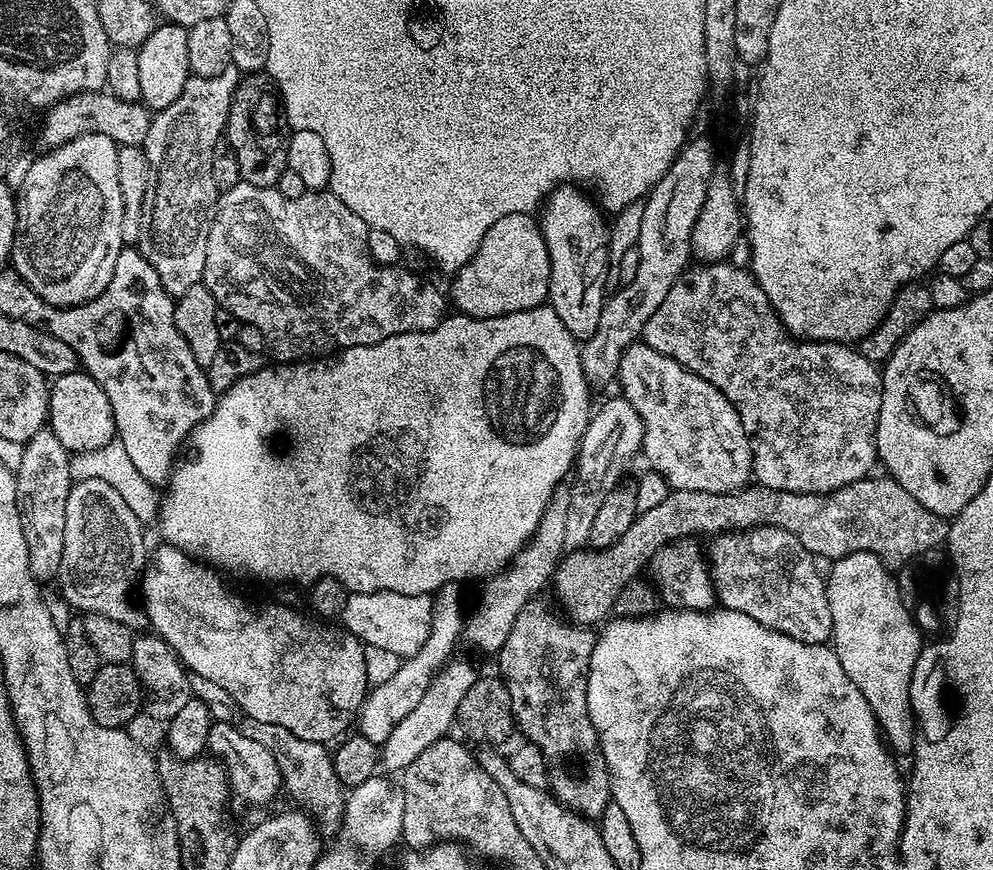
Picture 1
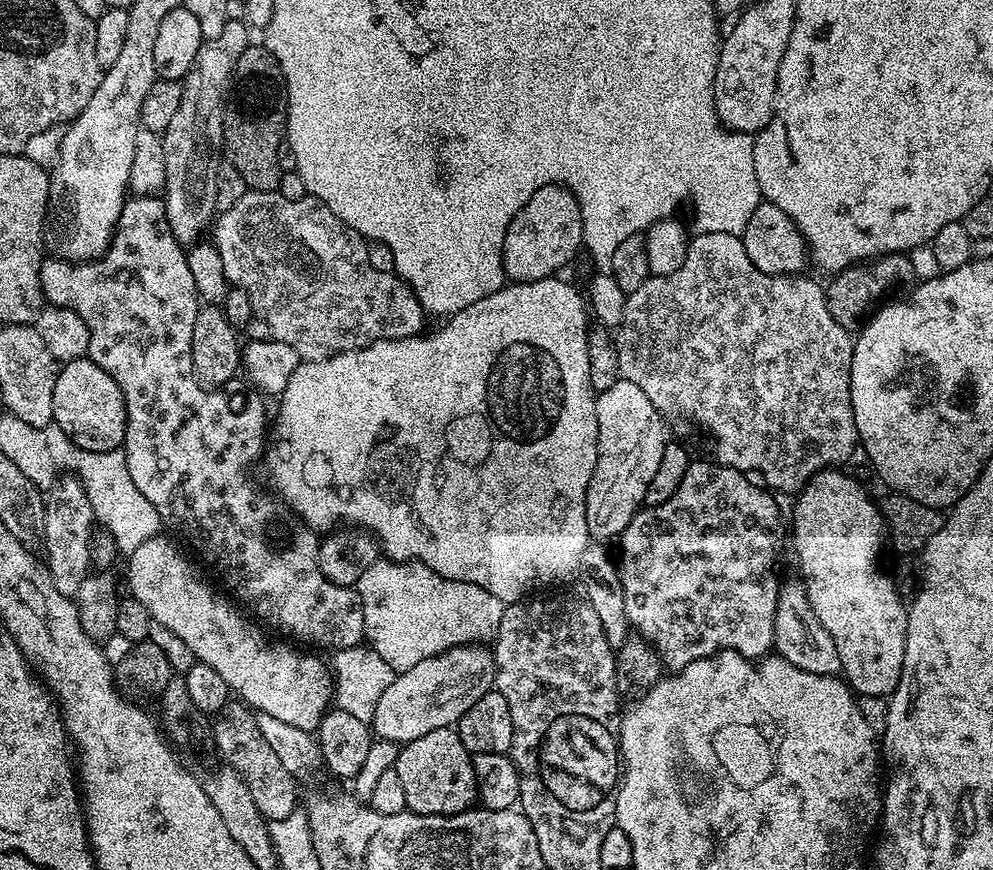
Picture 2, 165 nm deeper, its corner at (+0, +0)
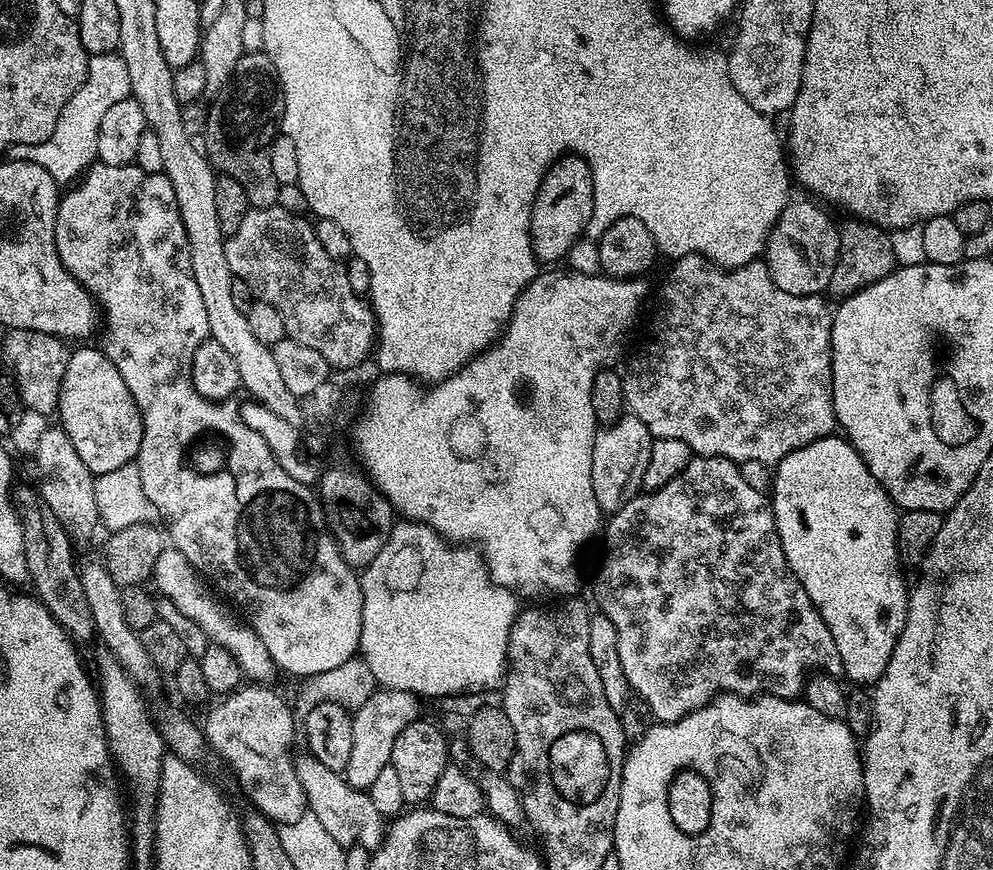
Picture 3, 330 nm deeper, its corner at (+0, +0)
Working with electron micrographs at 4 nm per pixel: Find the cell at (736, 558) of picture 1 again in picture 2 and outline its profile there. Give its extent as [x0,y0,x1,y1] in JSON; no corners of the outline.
[774,583,840,676]

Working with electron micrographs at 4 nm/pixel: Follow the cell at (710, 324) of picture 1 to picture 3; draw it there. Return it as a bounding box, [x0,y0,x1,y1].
[623,254,837,466]

